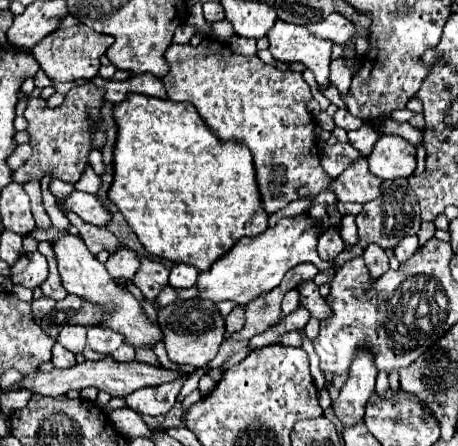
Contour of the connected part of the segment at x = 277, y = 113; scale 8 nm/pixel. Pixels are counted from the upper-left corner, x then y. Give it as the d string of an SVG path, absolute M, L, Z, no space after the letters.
M203 38L199 46L171 44L165 56L171 68L163 78L169 100L191 102L221 140L233 138L251 150L259 192L269 214L299 196L317 196L327 188L337 194L340 202L365 204L381 196L383 180L369 172L365 158L355 160L337 180L329 180L321 168L313 134L317 124L307 112L307 102L313 96L299 72L283 72L263 64L257 56L237 54L215 38Z

